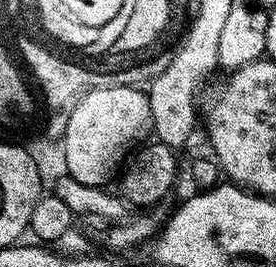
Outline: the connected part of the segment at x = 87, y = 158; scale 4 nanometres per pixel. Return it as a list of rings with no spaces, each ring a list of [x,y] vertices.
[[[129,83],[95,89],[74,107],[62,130],[67,176],[73,177],[78,183],[107,186],[112,172],[114,177],[129,154],[149,140],[153,127],[148,94],[143,88],[135,89],[134,85]]]

